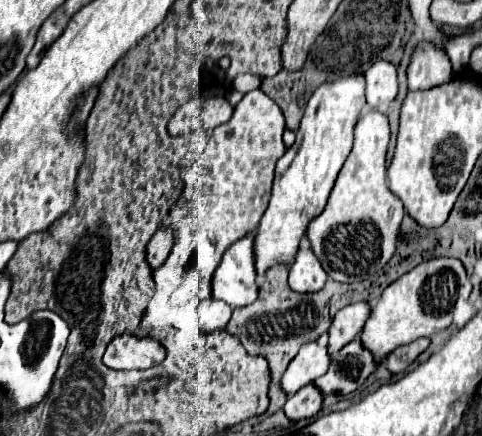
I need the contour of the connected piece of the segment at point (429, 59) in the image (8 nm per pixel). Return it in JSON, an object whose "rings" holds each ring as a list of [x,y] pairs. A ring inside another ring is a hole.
{"rings":[[[420,40],[412,52],[406,78],[410,90],[424,90],[432,88],[436,84],[442,84],[442,80],[450,80],[454,76],[450,58],[442,48],[438,48],[432,42]]]}

